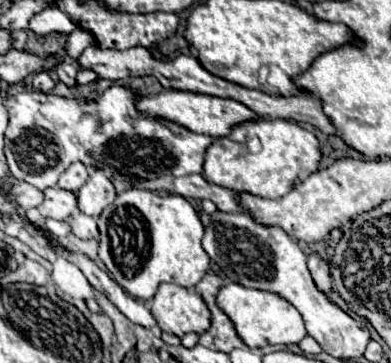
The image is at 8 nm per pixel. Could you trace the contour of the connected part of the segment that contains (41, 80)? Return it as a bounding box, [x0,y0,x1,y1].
[33,71,55,93]

